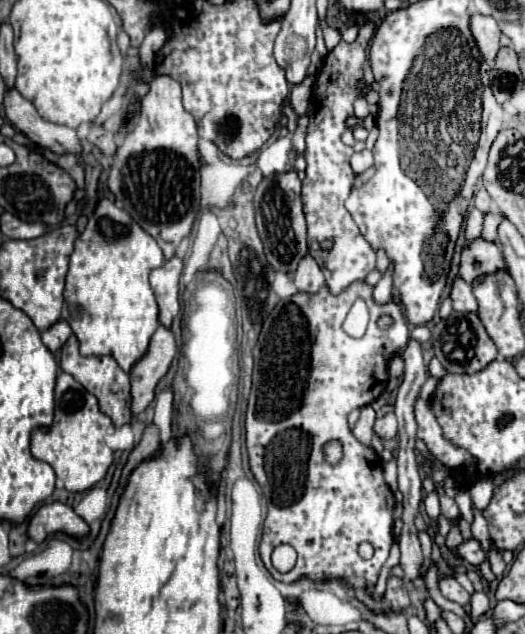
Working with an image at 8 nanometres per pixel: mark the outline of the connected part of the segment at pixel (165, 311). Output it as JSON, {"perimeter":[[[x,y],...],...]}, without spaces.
{"perimeter":[[[178,256],[166,260],[160,268],[150,272],[150,286],[160,306],[160,324],[164,326],[170,326],[180,310],[180,302],[178,302],[180,272],[182,272],[182,258]]]}

